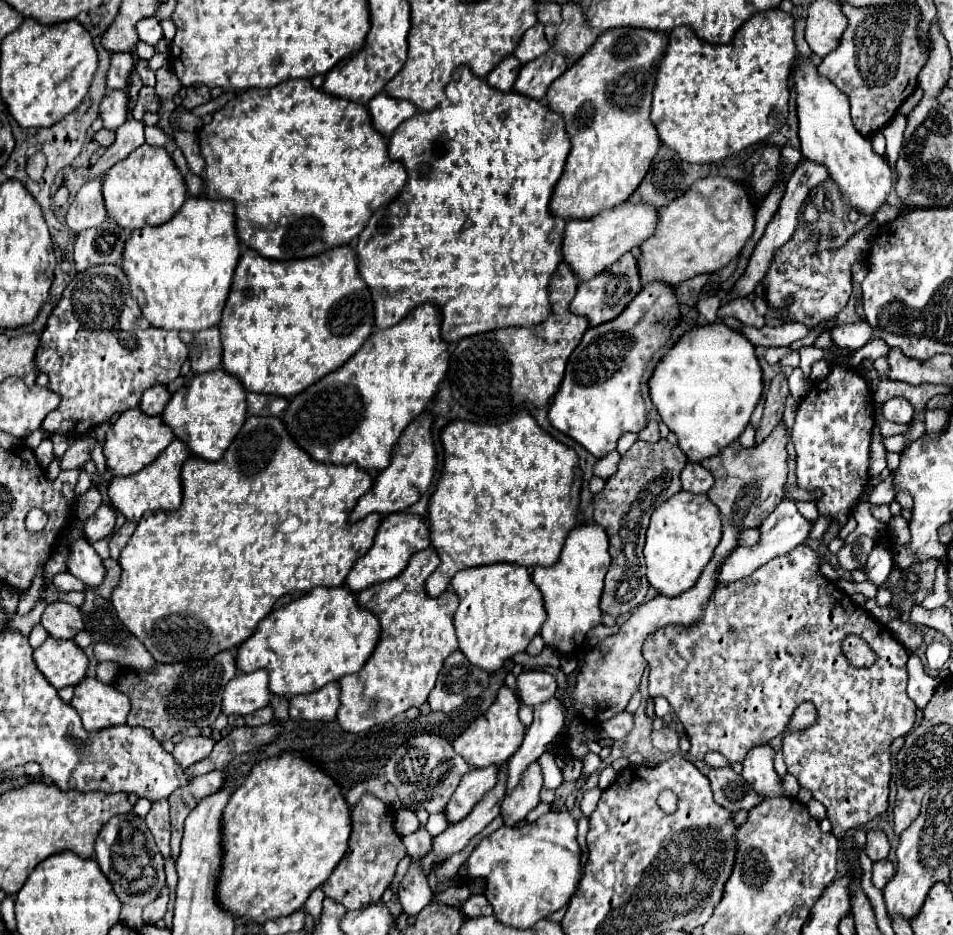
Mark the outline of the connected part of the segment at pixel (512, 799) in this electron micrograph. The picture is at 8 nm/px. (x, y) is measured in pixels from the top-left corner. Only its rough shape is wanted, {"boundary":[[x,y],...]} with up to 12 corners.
{"boundary":[[533,763],[521,787],[503,799],[507,827],[537,807],[543,787],[541,765]]}

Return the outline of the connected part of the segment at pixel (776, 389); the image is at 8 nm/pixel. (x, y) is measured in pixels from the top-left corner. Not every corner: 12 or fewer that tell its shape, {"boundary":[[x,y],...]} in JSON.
{"boundary":[[779,373],[767,387],[763,419],[755,433],[759,445],[779,423],[789,395]]}

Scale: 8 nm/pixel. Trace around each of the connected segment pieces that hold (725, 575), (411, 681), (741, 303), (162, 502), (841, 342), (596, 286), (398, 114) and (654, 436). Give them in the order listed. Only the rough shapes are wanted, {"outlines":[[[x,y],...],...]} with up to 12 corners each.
{"outlines":[[[789,499],[761,523],[753,547],[735,547],[717,583],[735,583],[809,539],[813,521]],[[439,555],[359,593],[381,633],[339,679],[337,723],[361,733],[421,707],[457,651]],[[735,299],[719,309],[743,325],[763,327],[765,319],[755,313],[749,299]],[[175,439],[151,465],[113,479],[111,505],[127,521],[181,505],[189,451]],[[869,323],[835,325],[831,341],[837,347],[861,349],[871,339]],[[625,253],[577,287],[569,311],[589,325],[613,321],[641,291]],[[385,93],[367,103],[373,129],[389,137],[417,113]],[[653,421],[643,431],[639,439],[657,443],[659,427]]]}

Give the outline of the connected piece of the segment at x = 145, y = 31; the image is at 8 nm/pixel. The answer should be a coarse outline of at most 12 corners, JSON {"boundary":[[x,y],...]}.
{"boundary":[[155,17],[137,23],[137,35],[149,45],[163,39],[161,25]]}

